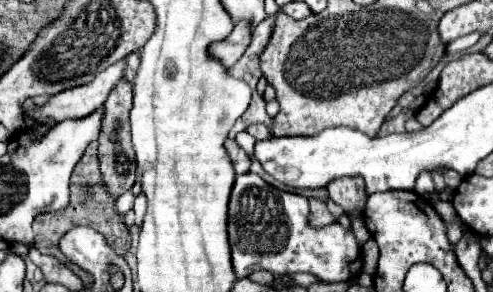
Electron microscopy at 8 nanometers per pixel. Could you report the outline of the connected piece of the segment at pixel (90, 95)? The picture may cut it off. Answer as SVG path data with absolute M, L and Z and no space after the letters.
M120 60L118 64L100 72L92 82L64 90L52 96L44 106L24 112L24 116L34 120L36 124L50 124L50 126L60 124L64 120L86 118L98 108L102 108L114 84L120 78L124 78L124 68L126 68L126 62Z

